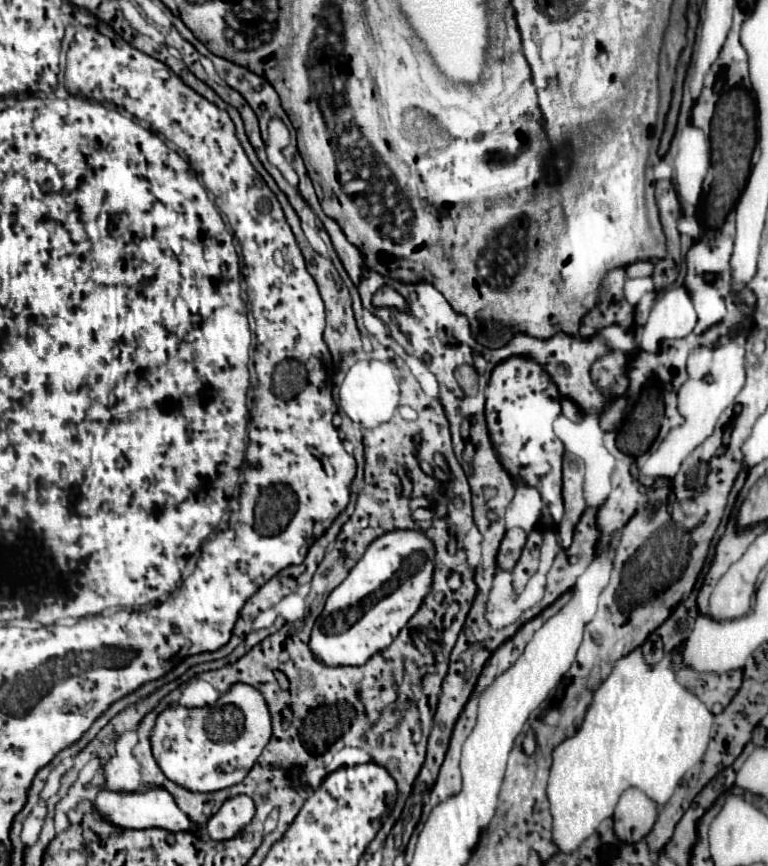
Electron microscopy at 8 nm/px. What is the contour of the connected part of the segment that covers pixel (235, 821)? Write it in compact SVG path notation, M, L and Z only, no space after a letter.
M237 795L227 799L223 807L209 819L207 835L215 841L235 837L255 815L255 803L247 795Z

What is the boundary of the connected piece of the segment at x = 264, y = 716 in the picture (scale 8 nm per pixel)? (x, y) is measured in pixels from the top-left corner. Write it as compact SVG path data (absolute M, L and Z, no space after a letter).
M235 683L215 705L187 709L183 705L165 709L155 723L153 755L173 783L199 793L227 789L245 779L263 747L271 739L271 713L265 697L245 683Z

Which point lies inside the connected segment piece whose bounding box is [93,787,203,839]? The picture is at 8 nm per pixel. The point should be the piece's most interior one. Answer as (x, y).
(156, 808)

